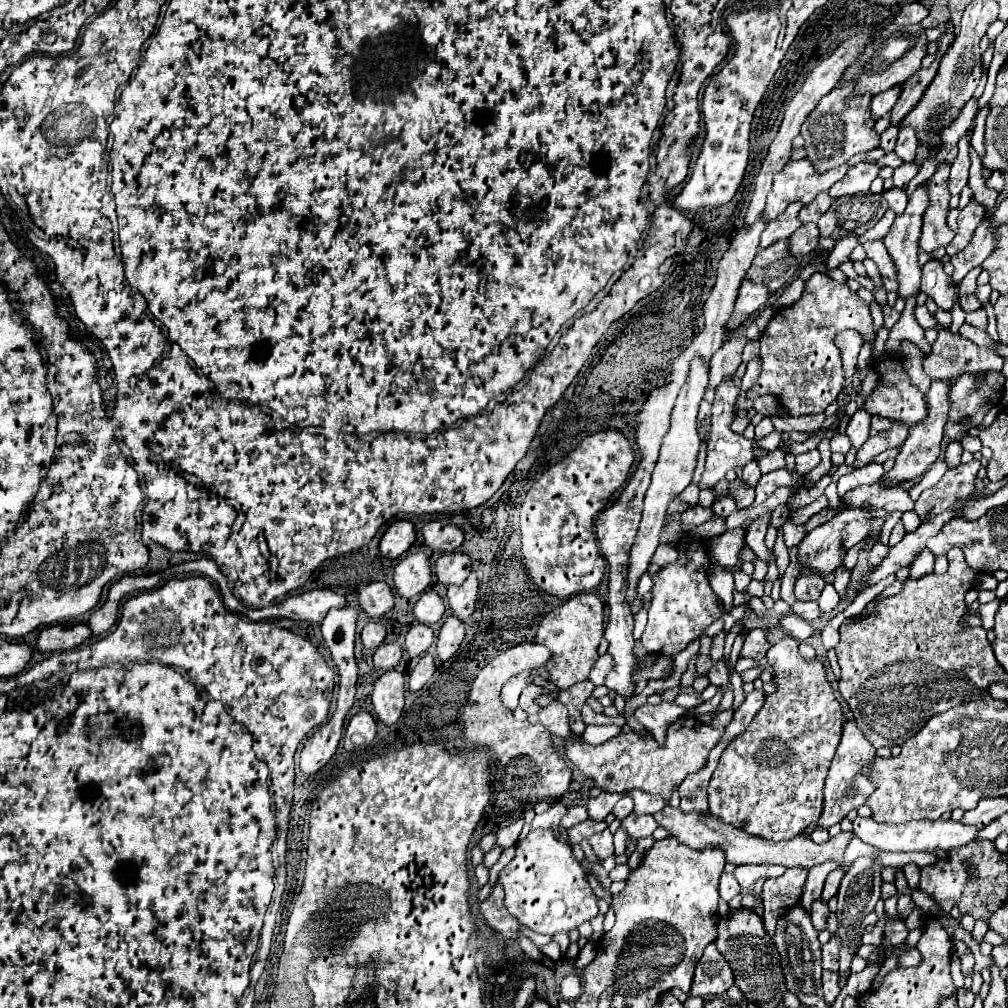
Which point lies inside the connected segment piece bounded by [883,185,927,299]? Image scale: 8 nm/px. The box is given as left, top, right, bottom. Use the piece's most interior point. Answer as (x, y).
(902, 241)

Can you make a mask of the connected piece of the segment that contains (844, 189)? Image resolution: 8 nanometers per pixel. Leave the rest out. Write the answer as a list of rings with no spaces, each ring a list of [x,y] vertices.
[[[857,163],[857,165],[853,165],[841,181],[833,183],[833,187],[829,189],[829,195],[841,197],[841,195],[853,195],[853,193],[867,193],[869,185],[877,177],[879,169],[881,167],[877,163]]]

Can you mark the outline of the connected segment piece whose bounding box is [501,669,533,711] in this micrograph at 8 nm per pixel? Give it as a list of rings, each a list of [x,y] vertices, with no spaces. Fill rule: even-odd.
[[[529,669],[529,671],[525,671],[525,673],[513,675],[513,677],[503,685],[503,689],[501,689],[501,701],[503,701],[503,705],[505,705],[507,709],[513,711],[513,709],[519,705],[519,695],[521,695],[521,691],[523,691],[529,683],[533,683],[531,677],[533,677],[533,675],[531,675],[531,669]]]

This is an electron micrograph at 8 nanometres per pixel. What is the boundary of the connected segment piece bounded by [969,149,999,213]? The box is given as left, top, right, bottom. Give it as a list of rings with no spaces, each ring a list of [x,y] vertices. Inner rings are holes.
[[[969,149],[969,155],[971,155],[971,171],[969,171],[969,181],[971,181],[971,189],[973,189],[973,197],[985,205],[985,211],[991,213],[993,207],[995,207],[995,201],[997,201],[997,191],[995,189],[989,189],[983,181],[983,175],[981,175],[981,159],[979,155]]]

